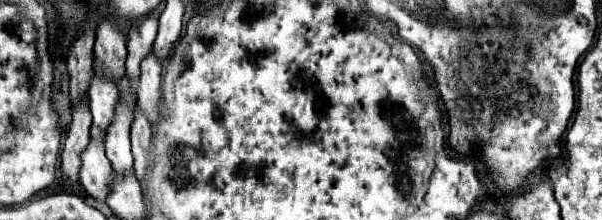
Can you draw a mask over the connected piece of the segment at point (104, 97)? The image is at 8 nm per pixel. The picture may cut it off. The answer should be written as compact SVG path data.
M92 77L88 97L90 97L90 111L92 111L92 137L100 137L114 115L116 105L116 83L108 83L108 79L96 79Z

